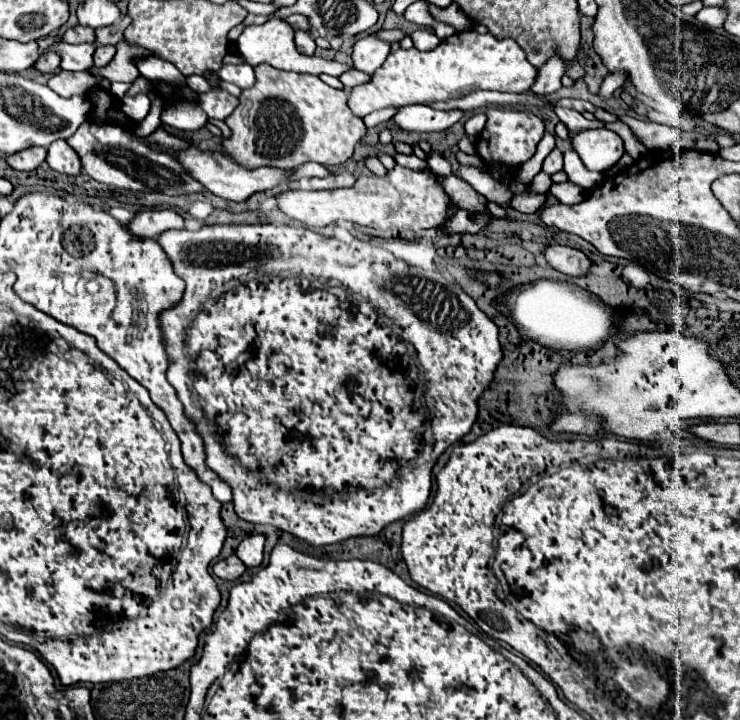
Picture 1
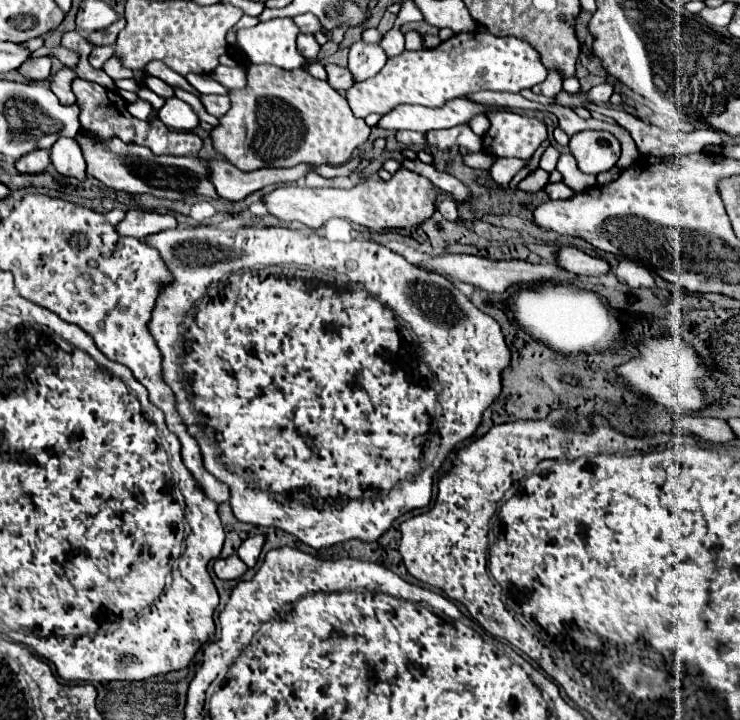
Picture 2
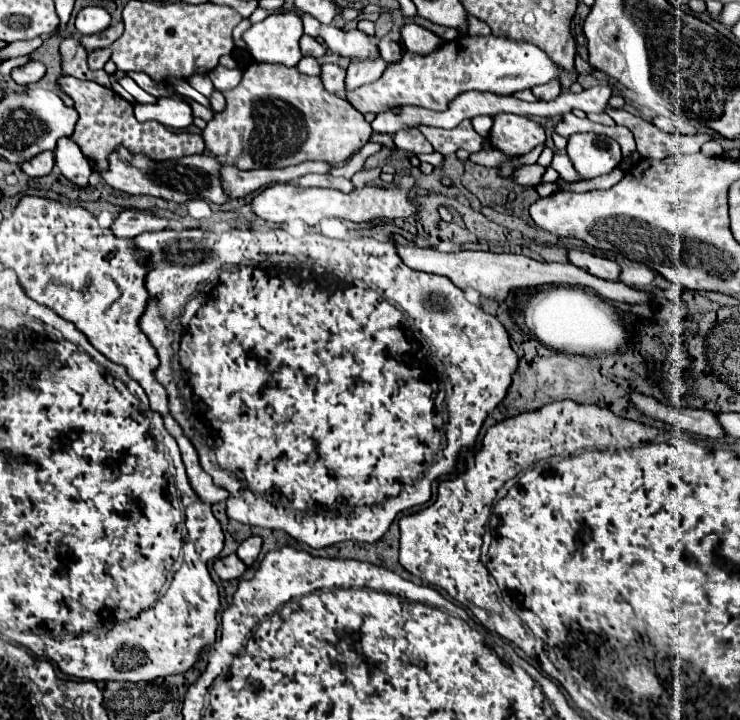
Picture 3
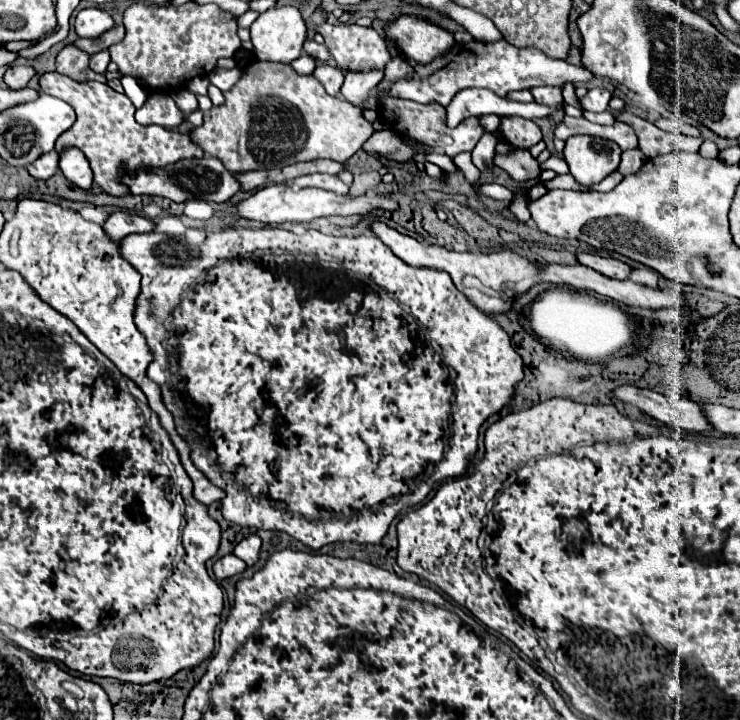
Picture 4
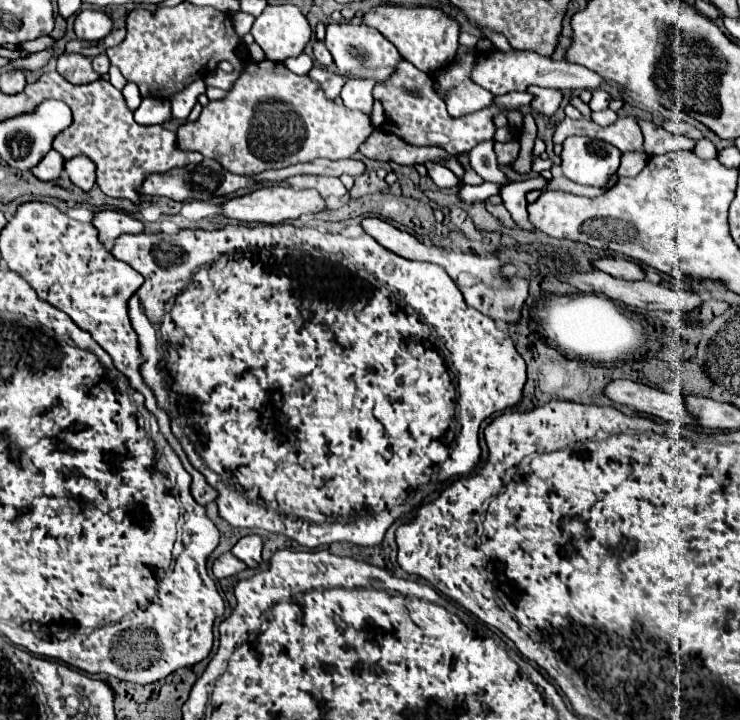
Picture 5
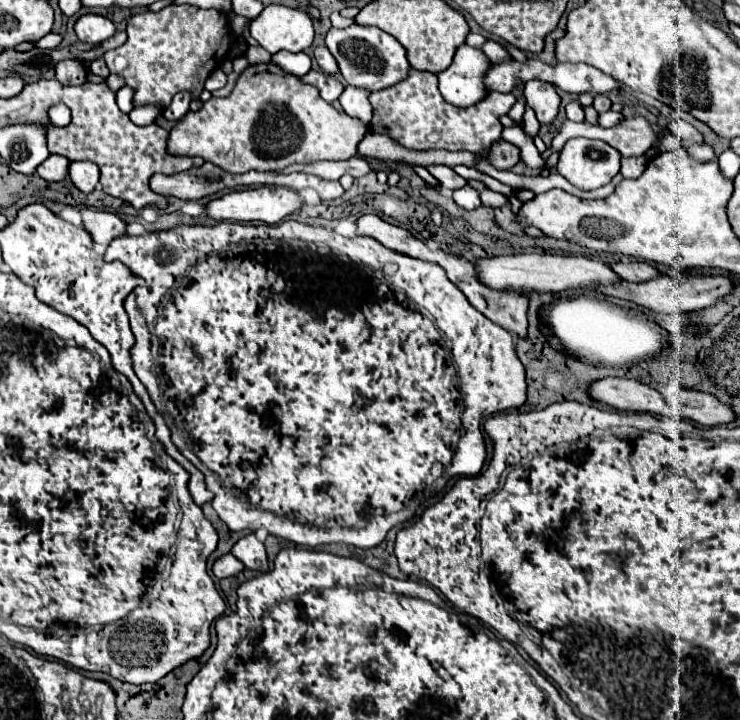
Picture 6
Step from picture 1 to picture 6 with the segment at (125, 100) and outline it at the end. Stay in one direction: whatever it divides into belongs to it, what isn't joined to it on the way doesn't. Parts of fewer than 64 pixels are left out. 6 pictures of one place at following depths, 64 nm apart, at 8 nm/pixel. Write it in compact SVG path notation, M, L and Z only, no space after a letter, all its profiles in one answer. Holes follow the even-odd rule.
M144 104L144 106L134 108L134 110L130 112L130 120L132 120L134 124L138 124L138 126L148 126L148 124L152 124L158 116L162 116L162 112L164 112L164 108L158 106L158 104Z

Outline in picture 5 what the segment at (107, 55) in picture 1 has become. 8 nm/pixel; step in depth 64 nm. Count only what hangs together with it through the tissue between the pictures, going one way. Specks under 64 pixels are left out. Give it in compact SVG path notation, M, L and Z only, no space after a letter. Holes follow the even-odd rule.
M98 54L92 58L92 66L94 70L100 74L100 76L106 76L108 74L108 68L110 68L110 60L106 54Z

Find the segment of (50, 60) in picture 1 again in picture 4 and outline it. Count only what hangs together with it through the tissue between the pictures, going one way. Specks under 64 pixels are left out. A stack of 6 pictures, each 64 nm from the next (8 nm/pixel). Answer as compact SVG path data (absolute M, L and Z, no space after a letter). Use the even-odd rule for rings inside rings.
M12 66L8 68L6 76L4 76L4 82L14 88L14 90L20 90L20 88L26 88L26 84L36 76L38 72L32 68L32 66Z

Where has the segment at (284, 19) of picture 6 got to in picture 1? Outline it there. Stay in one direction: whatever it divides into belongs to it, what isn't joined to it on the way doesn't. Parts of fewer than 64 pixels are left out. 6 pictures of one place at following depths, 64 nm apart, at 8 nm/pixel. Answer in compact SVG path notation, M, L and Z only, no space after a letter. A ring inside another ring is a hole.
M274 17L268 20L268 24L248 26L242 32L242 36L238 38L238 50L250 66L260 66L266 62L280 70L294 70L294 72L308 72L308 74L322 74L324 66L326 66L326 62L318 56L300 54L294 44L292 26L288 26L284 20Z

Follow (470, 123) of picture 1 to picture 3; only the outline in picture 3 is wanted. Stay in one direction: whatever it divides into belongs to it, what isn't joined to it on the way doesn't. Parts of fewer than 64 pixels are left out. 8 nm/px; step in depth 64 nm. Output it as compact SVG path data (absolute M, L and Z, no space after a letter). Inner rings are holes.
M478 116L478 118L472 118L472 126L474 126L474 130L480 134L480 136L488 136L488 132L490 132L490 128L492 128L492 118L488 118L488 116Z

